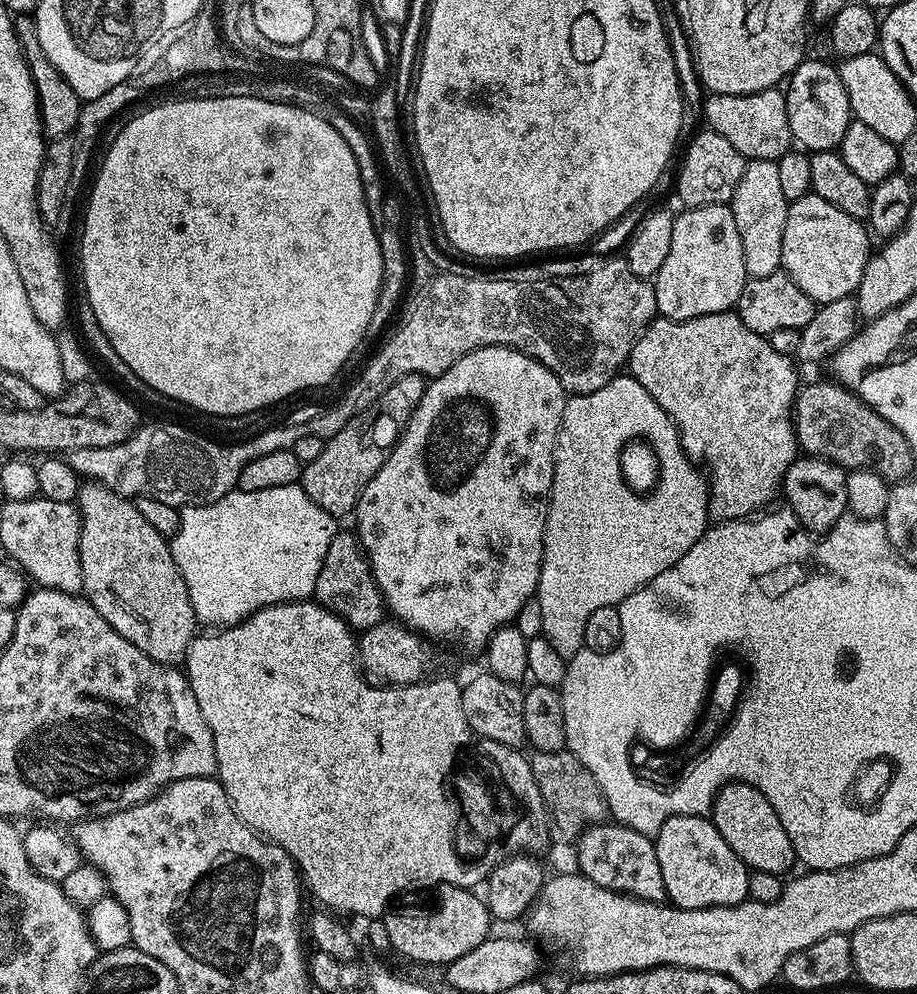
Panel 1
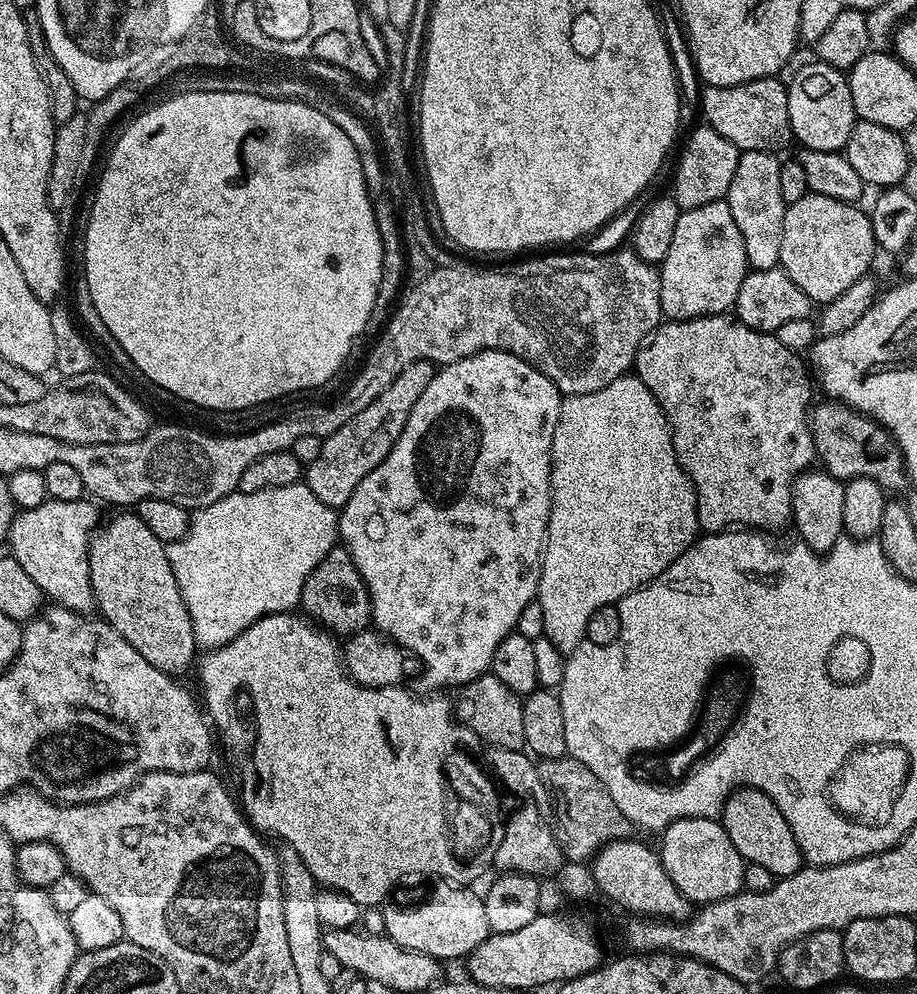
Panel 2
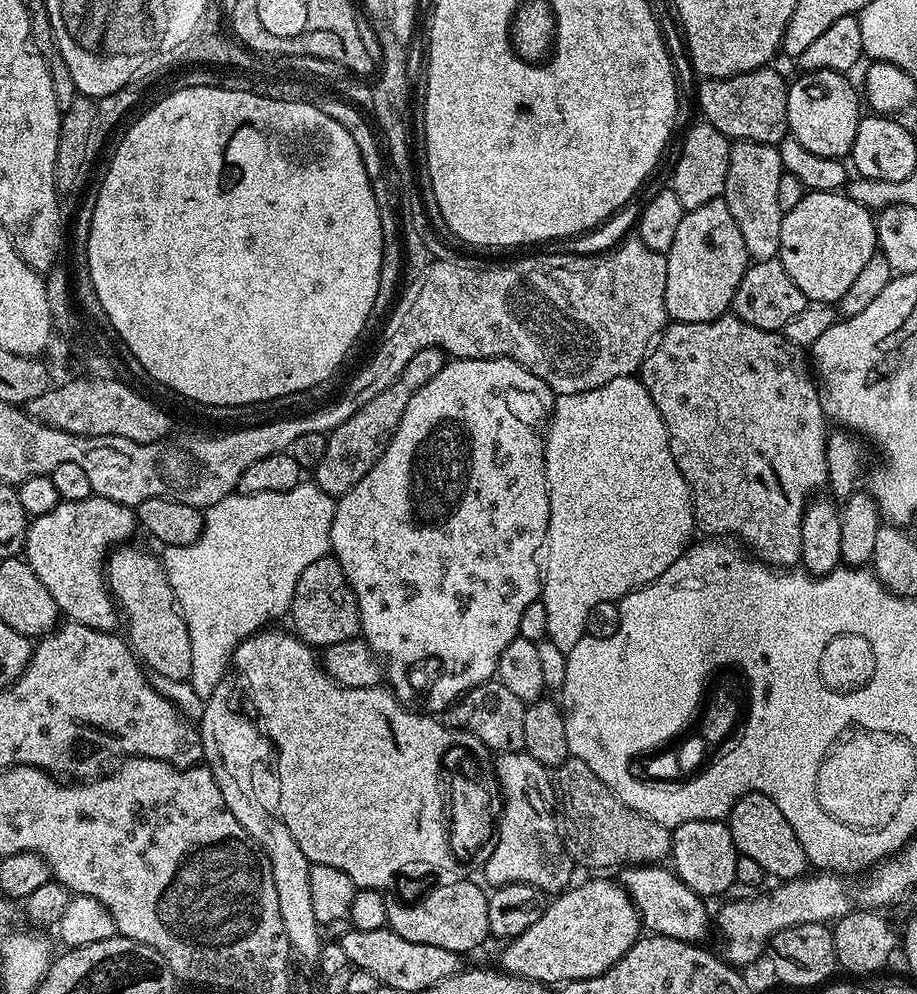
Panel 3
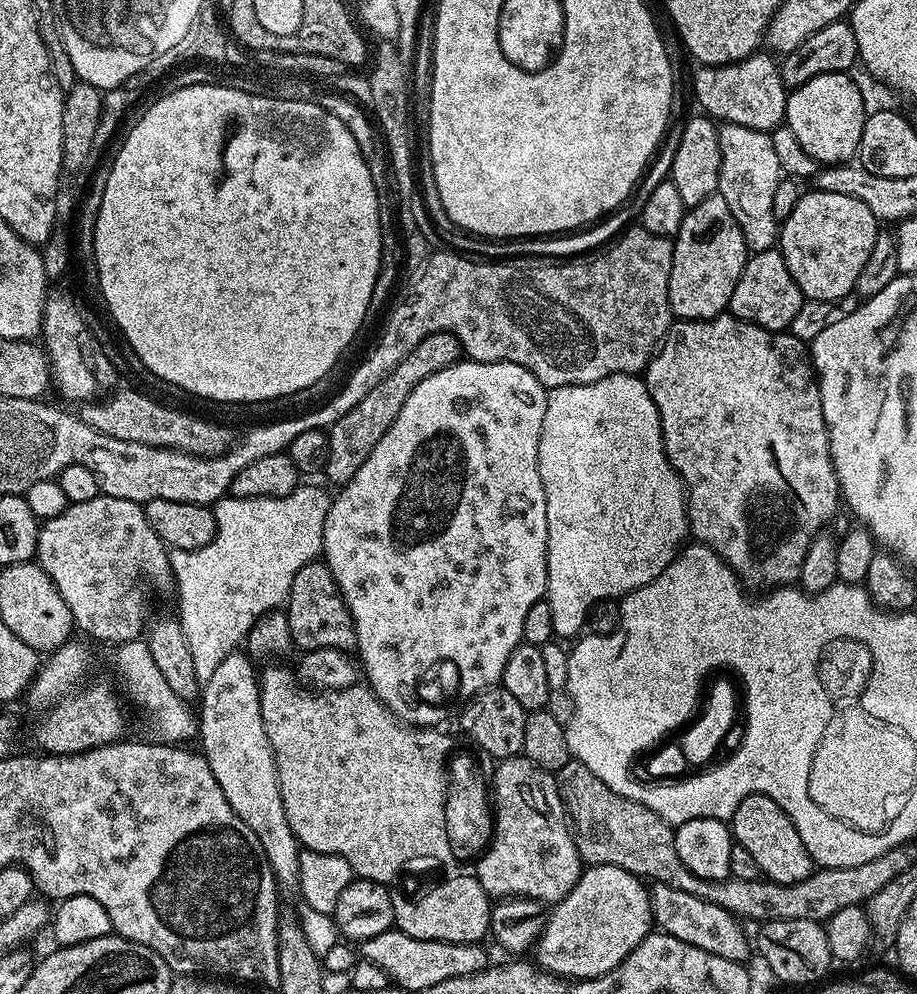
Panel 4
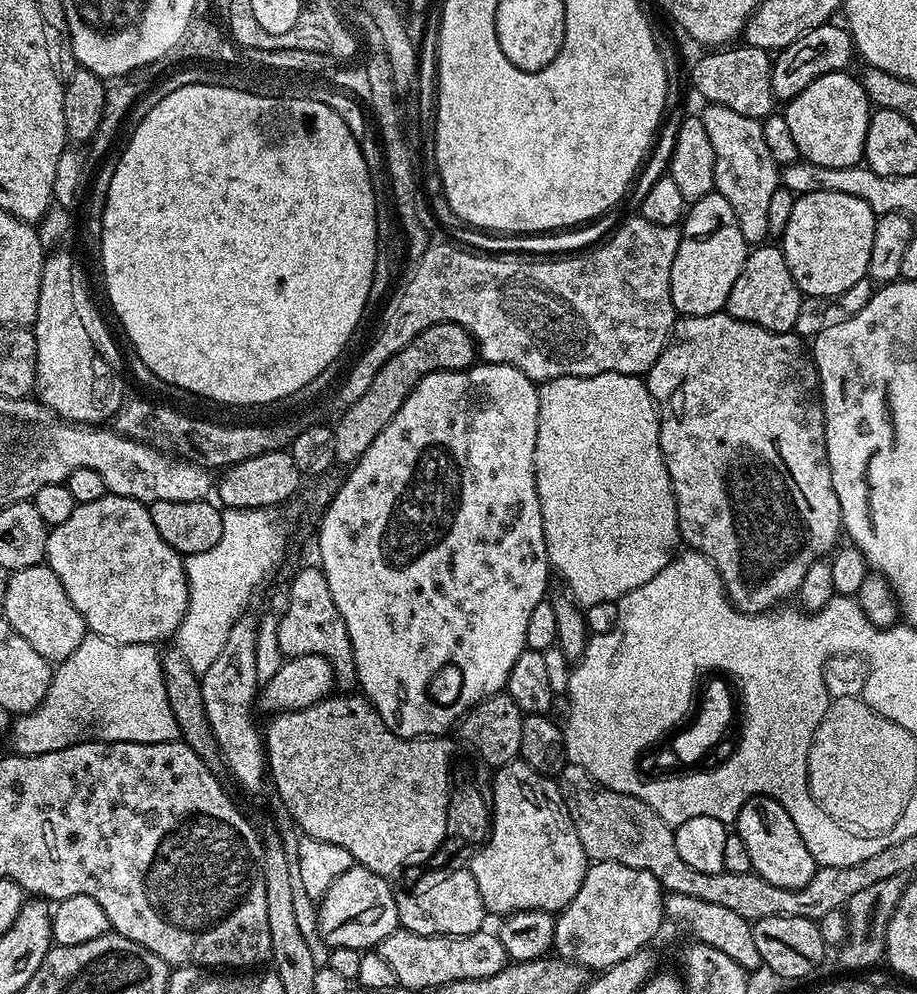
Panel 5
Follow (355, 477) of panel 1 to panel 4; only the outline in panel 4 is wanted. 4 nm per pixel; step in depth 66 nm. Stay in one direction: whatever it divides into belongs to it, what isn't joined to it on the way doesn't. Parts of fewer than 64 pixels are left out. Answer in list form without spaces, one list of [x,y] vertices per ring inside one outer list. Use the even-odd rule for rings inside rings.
[[[453,332],[430,334],[422,338],[422,342],[418,342],[418,346],[414,346],[414,350],[410,350],[410,354],[406,354],[406,358],[402,358],[402,362],[398,362],[398,366],[394,366],[394,370],[390,370],[390,374],[386,374],[382,382],[378,382],[378,386],[371,388],[362,402],[358,402],[358,406],[339,416],[327,429],[330,458],[326,458],[323,475],[328,476],[329,482],[336,484],[335,486],[350,482],[350,478],[354,478],[354,474],[358,474],[358,470],[366,462],[370,450],[374,450],[374,446],[382,442],[382,434],[386,434],[386,430],[394,426],[394,418],[398,418],[398,410],[402,410],[402,402],[410,398],[414,386],[418,386],[422,378],[430,378],[430,374],[438,374],[438,370],[446,370],[451,364],[457,363],[461,356],[462,349]]]

